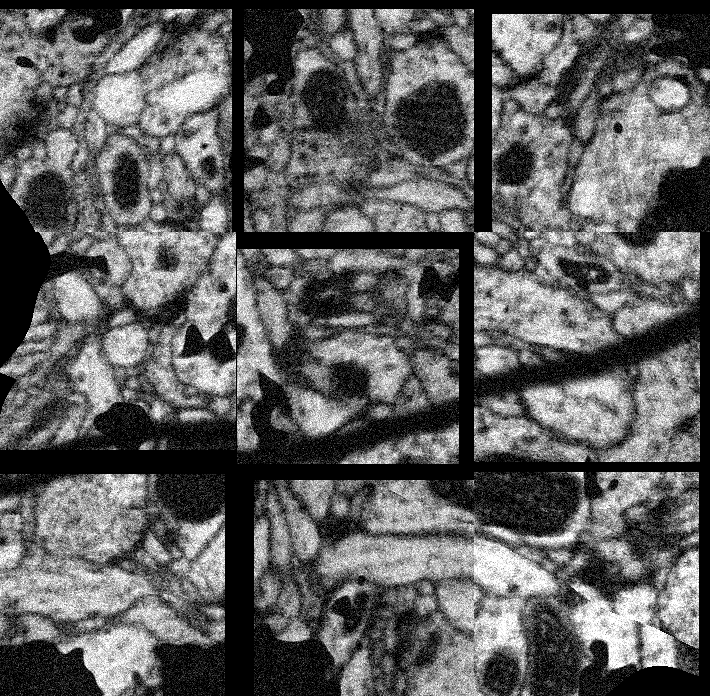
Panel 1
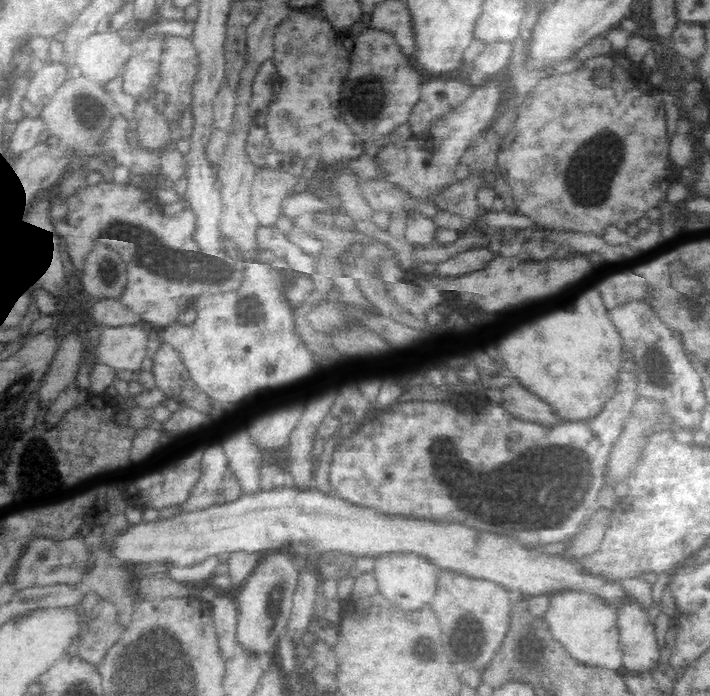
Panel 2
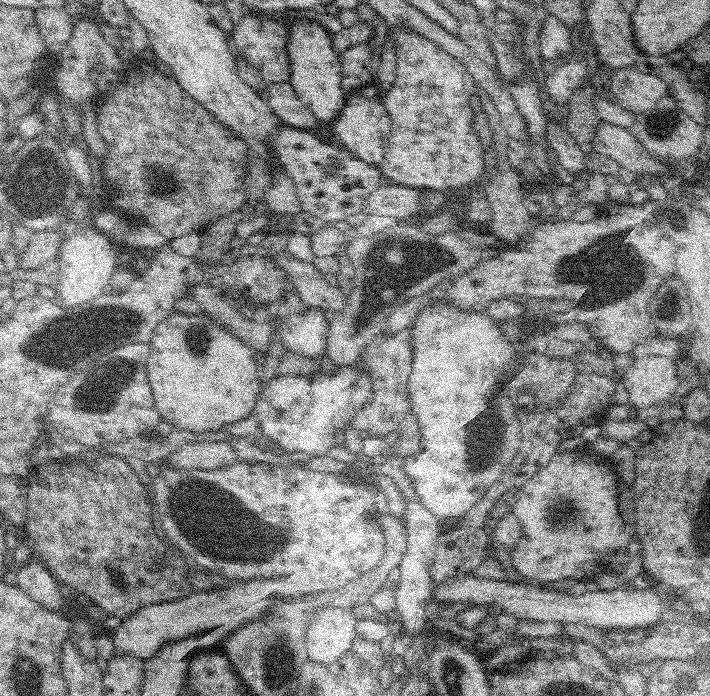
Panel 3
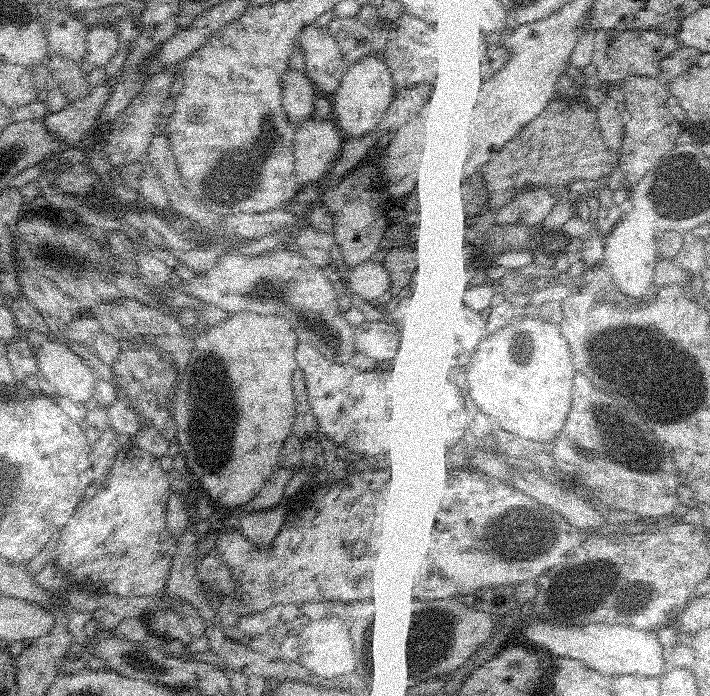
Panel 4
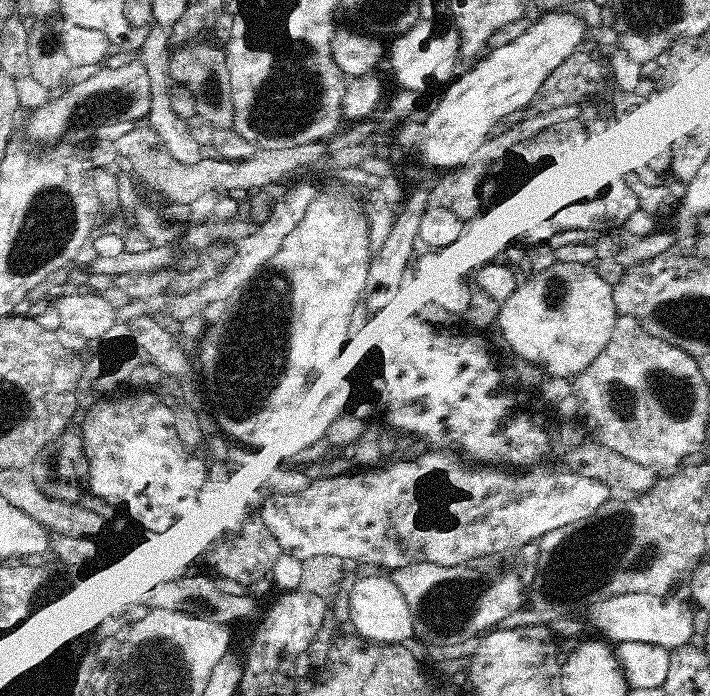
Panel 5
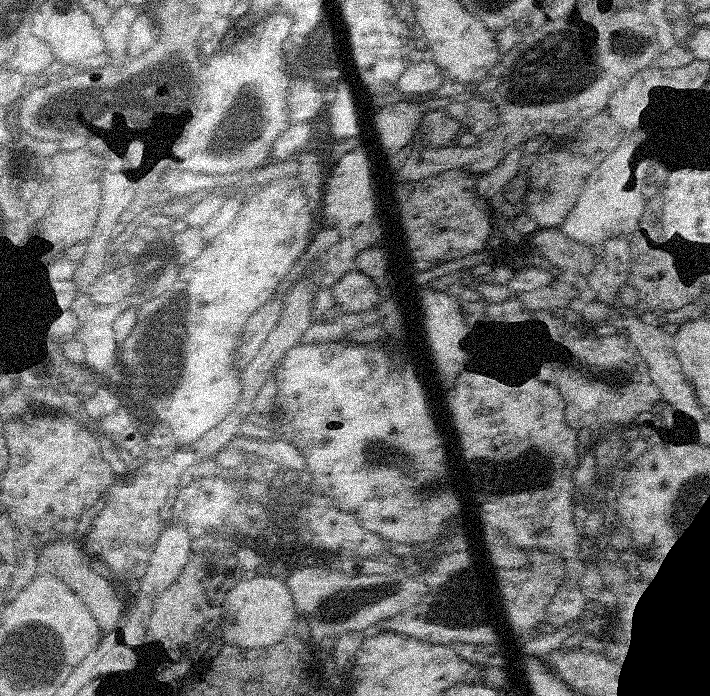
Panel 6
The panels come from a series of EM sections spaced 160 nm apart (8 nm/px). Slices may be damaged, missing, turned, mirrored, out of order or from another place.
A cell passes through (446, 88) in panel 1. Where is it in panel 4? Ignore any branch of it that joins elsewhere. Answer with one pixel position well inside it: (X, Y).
(317, 144)

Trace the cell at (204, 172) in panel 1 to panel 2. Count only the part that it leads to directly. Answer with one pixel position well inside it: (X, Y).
(178, 66)

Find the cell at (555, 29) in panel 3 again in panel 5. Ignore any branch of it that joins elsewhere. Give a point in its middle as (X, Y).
(169, 5)

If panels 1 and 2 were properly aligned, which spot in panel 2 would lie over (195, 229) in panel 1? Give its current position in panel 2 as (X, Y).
(161, 197)

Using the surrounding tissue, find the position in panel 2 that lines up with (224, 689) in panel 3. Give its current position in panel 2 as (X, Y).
(520, 645)

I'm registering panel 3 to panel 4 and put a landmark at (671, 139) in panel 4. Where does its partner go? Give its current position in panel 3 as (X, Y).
(49, 113)

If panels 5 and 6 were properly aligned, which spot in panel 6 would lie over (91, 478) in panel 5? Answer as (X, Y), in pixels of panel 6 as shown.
(0, 486)

